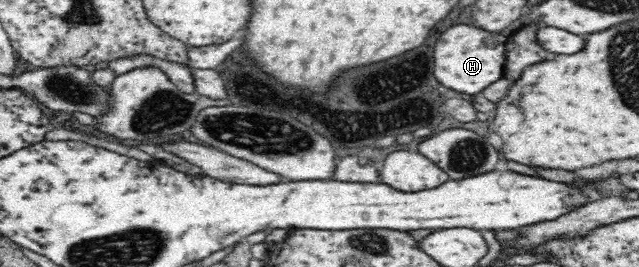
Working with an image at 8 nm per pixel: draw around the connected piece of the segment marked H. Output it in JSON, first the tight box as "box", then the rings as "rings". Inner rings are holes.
{"box":[434,25,506,93],"rings":[[[452,25],[446,29],[434,47],[434,75],[446,89],[468,93],[480,93],[488,85],[498,81],[504,73],[504,47],[506,36],[491,32],[476,25]]]}

